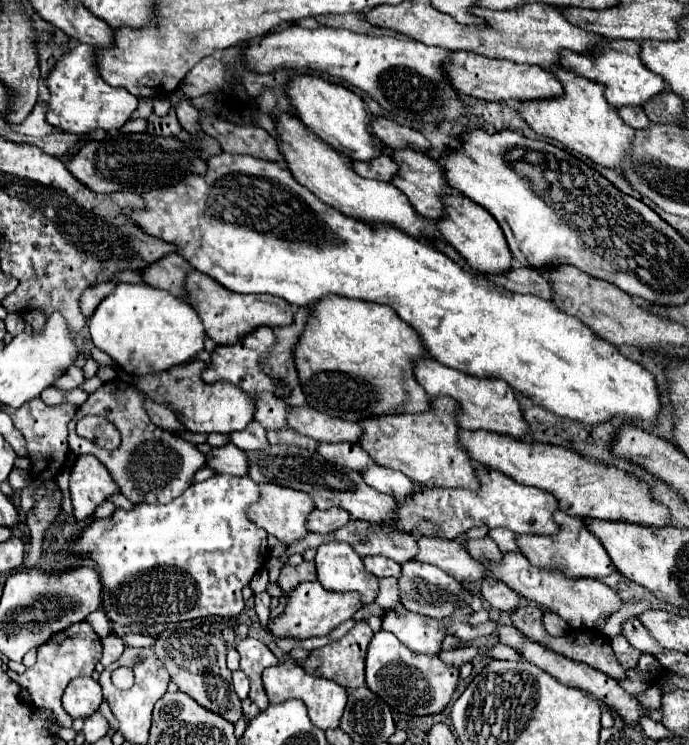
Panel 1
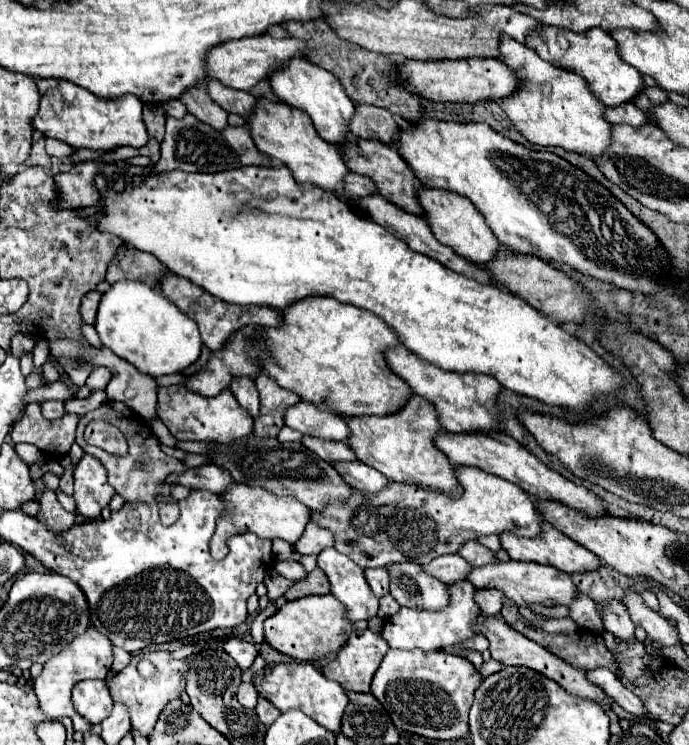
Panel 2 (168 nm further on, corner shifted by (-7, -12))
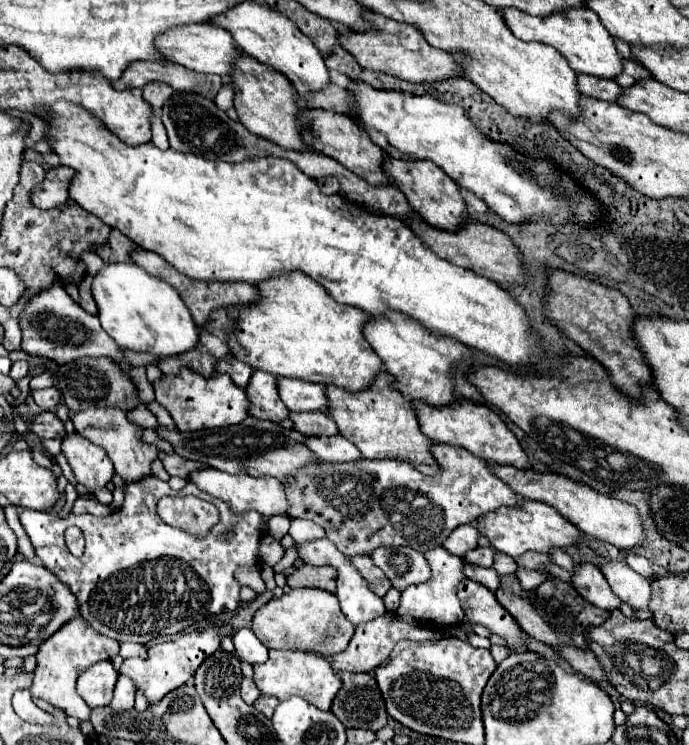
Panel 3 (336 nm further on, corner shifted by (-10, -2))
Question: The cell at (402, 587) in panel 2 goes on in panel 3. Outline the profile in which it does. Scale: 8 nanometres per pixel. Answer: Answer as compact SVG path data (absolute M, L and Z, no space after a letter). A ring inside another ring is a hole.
M380 548L370 554L374 564L384 570L396 590L422 584L430 578L430 566L422 552L412 548Z

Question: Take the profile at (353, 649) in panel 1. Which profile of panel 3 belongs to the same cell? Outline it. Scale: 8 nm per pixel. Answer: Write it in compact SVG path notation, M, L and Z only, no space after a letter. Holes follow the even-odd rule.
M386 614L386 616L380 616L376 620L358 624L348 648L332 658L332 668L334 668L334 672L344 672L344 670L346 672L372 672L376 666L380 666L388 658L394 644L402 638L406 638L406 640L440 640L442 632L438 632L438 630L420 630L416 626L400 622L392 614Z

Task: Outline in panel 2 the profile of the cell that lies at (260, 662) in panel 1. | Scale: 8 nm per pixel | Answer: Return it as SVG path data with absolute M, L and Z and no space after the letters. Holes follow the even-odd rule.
M259 698L255 712L257 712L259 720L261 720L265 726L271 726L271 724L275 722L275 718L281 714L281 712L279 712L269 700L265 700L265 698Z

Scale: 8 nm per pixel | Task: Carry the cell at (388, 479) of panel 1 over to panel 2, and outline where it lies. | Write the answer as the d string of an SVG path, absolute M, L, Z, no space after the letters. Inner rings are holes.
M359 460L337 462L337 464L333 464L333 468L343 476L343 480L349 486L353 486L361 492L379 492L381 488L385 488L385 484L389 484L389 480L381 472L369 468L367 464L359 462Z

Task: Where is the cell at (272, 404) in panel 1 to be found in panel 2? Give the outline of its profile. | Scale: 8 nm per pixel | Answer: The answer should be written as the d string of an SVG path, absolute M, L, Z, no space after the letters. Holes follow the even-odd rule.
M237 376L237 378L231 380L229 390L231 390L233 396L237 398L237 402L239 402L247 412L251 412L251 416L255 418L257 412L259 412L259 396L257 396L257 388L255 388L253 380L247 378L247 376Z

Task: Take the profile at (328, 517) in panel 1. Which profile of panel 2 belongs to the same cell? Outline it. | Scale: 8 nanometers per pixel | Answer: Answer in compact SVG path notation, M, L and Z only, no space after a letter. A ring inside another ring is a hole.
M313 522L307 524L303 536L297 540L297 544L293 544L295 552L301 554L319 554L323 548L333 544L333 534Z

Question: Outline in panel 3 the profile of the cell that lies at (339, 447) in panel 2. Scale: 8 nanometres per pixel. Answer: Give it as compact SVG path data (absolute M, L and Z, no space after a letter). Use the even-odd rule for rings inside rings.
M290 412L290 418L294 420L294 428L302 432L304 436L338 436L338 426L332 422L332 418L324 412Z

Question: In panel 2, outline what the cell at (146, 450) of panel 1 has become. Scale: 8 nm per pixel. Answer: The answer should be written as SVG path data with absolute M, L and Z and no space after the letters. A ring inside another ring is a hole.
M105 402L105 404L101 404L97 410L93 410L93 412L89 412L89 414L85 414L85 416L79 418L75 442L77 442L87 454L95 456L95 458L107 468L107 472L109 472L109 484L111 484L111 486L115 488L115 492L121 494L127 502L147 502L147 504L153 504L153 502L155 502L155 496L157 496L159 492L161 492L163 496L167 496L171 502L161 504L159 518L161 518L161 524L163 524L163 526L175 524L175 520L179 518L179 506L177 506L175 500L171 498L171 494L169 494L171 484L167 484L165 478L167 478L169 474L173 474L173 472L177 472L177 474L185 472L187 466L183 466L179 460L167 456L167 454L159 448L157 436L151 432L151 428L147 426L147 422L141 420L141 416L137 416L131 408L127 408L127 406L121 404L121 402ZM91 420L105 420L105 422L117 426L117 428L123 432L123 436L127 438L127 444L129 444L127 456L113 456L113 454L107 454L105 450L101 450L101 448L89 446L89 444L83 440L83 430L85 430L87 422L91 422Z

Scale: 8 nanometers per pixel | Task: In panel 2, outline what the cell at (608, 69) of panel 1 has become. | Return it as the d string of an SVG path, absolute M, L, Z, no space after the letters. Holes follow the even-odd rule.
M543 26L537 28L535 32L529 32L525 46L535 50L543 60L579 74L587 82L589 90L607 106L619 106L623 102L631 102L645 86L641 74L621 60L621 56L617 54L615 40L601 28L589 28L585 32L569 32L565 28Z

